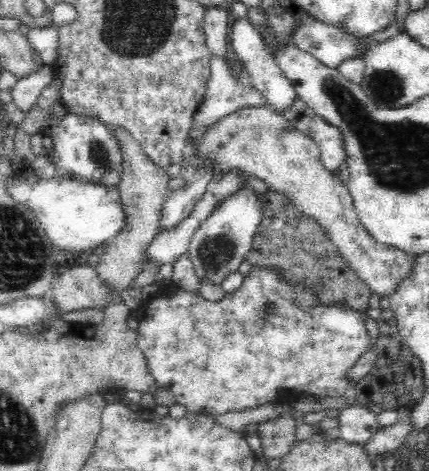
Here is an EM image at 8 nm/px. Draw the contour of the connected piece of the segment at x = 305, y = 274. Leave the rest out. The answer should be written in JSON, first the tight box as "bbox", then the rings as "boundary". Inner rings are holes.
{"bbox":[246,189,372,313],"boundary":[[[268,189],[266,193],[257,195],[262,215],[246,257],[247,263],[253,269],[273,270],[282,285],[298,293],[306,291],[317,306],[335,306],[360,313],[367,310],[372,294],[353,274],[345,259],[339,257],[335,247],[328,243],[317,223],[299,215],[294,204],[284,194]]]}

